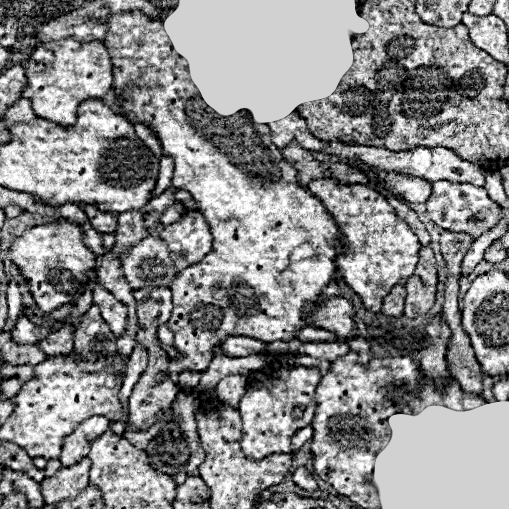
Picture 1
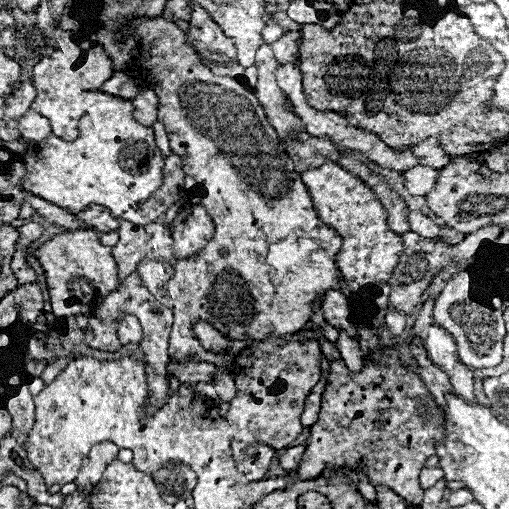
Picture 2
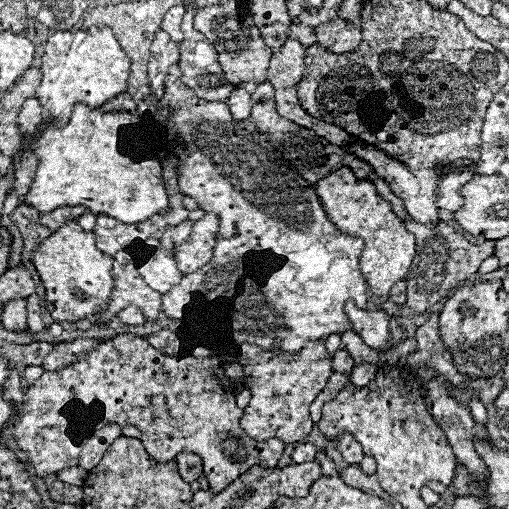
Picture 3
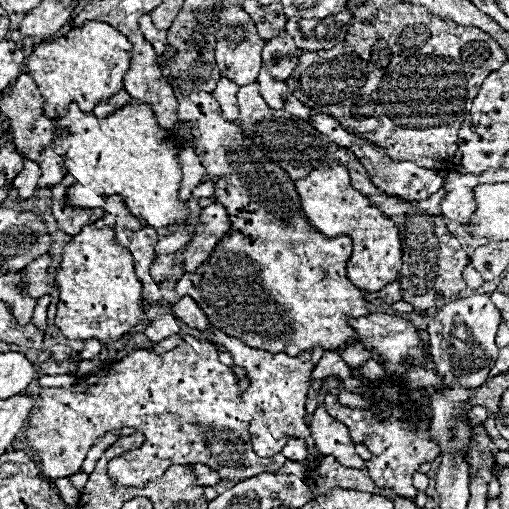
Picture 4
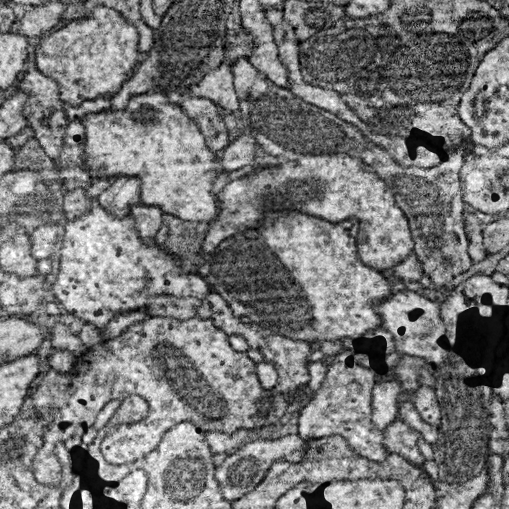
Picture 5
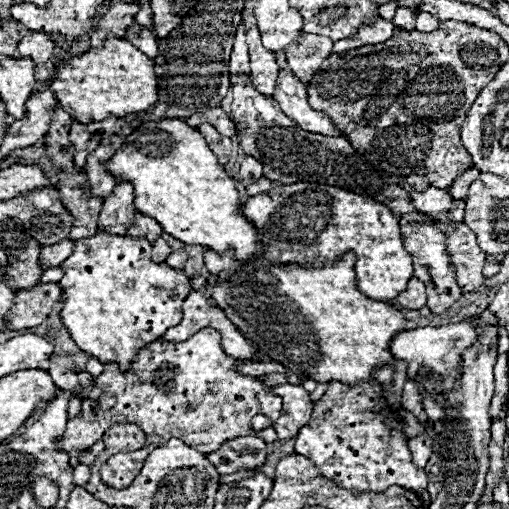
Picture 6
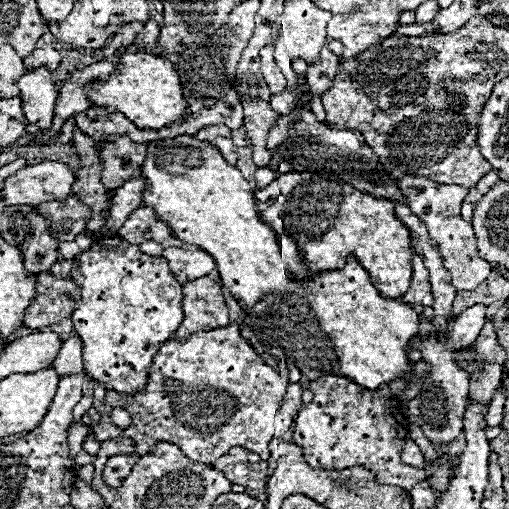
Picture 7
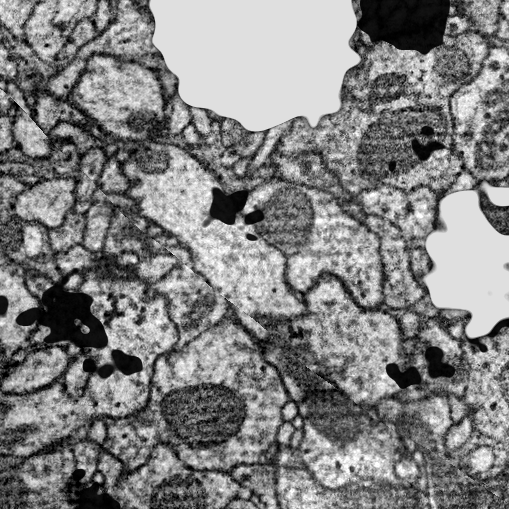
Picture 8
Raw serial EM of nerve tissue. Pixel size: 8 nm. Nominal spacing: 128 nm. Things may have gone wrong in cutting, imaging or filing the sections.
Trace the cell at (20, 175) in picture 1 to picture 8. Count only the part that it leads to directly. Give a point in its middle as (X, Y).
(175, 191)

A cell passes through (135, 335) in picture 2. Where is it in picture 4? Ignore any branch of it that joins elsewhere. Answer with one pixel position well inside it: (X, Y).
(158, 329)

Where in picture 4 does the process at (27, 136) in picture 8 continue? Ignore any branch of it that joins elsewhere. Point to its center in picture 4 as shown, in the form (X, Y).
(3, 59)

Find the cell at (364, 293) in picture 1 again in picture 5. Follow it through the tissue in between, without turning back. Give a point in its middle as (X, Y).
(337, 187)

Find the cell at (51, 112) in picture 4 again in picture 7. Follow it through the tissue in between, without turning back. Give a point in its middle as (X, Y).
(147, 89)

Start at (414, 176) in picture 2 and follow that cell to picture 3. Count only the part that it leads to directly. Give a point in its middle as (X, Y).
(449, 191)

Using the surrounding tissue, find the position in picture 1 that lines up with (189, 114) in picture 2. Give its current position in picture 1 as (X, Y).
(193, 131)

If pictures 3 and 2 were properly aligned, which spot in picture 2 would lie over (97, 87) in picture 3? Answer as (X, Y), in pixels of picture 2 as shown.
(90, 77)

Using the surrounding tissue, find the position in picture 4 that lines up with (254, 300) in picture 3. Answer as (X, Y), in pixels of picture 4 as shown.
(249, 295)

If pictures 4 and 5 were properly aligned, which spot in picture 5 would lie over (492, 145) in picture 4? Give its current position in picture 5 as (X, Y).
(497, 121)

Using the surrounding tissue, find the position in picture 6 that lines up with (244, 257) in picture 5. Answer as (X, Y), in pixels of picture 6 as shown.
(242, 283)

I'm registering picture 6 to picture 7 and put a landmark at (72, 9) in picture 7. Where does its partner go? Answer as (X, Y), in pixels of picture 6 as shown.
(55, 4)

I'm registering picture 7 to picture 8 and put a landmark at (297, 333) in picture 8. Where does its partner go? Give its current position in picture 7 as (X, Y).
(323, 321)

